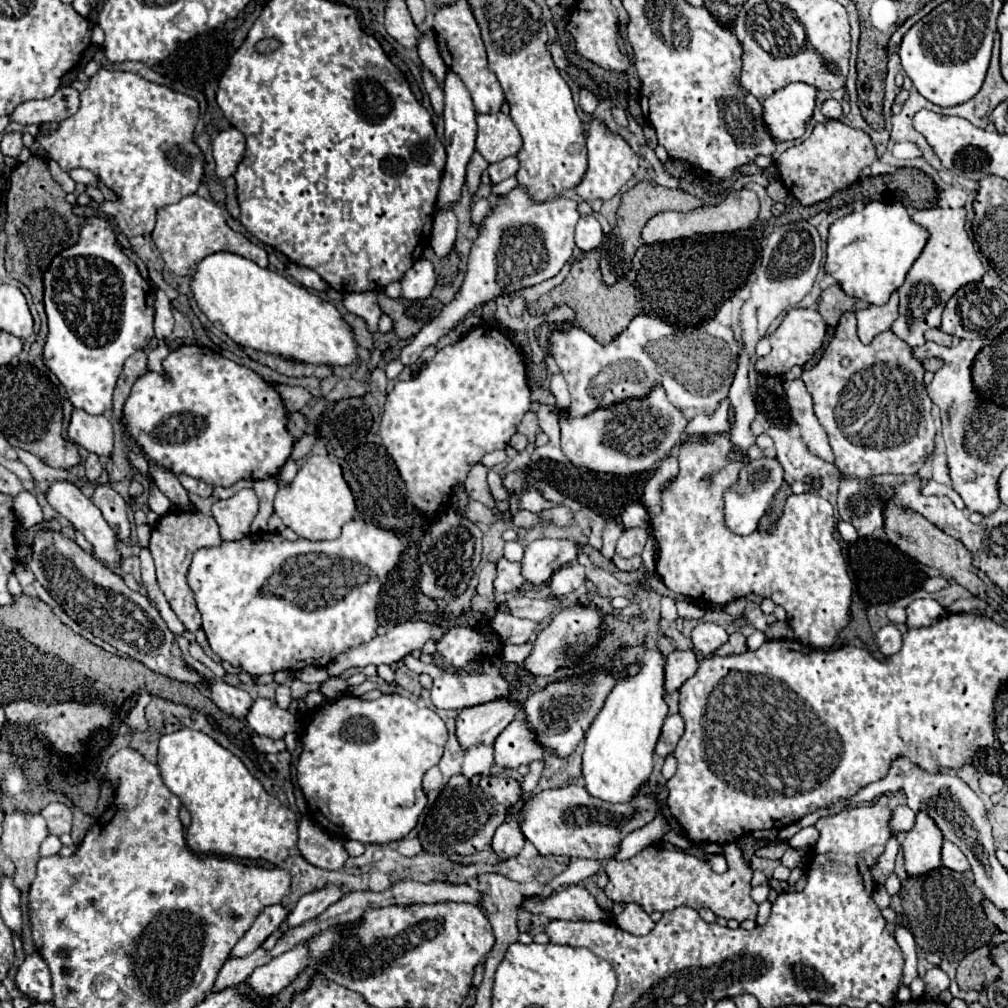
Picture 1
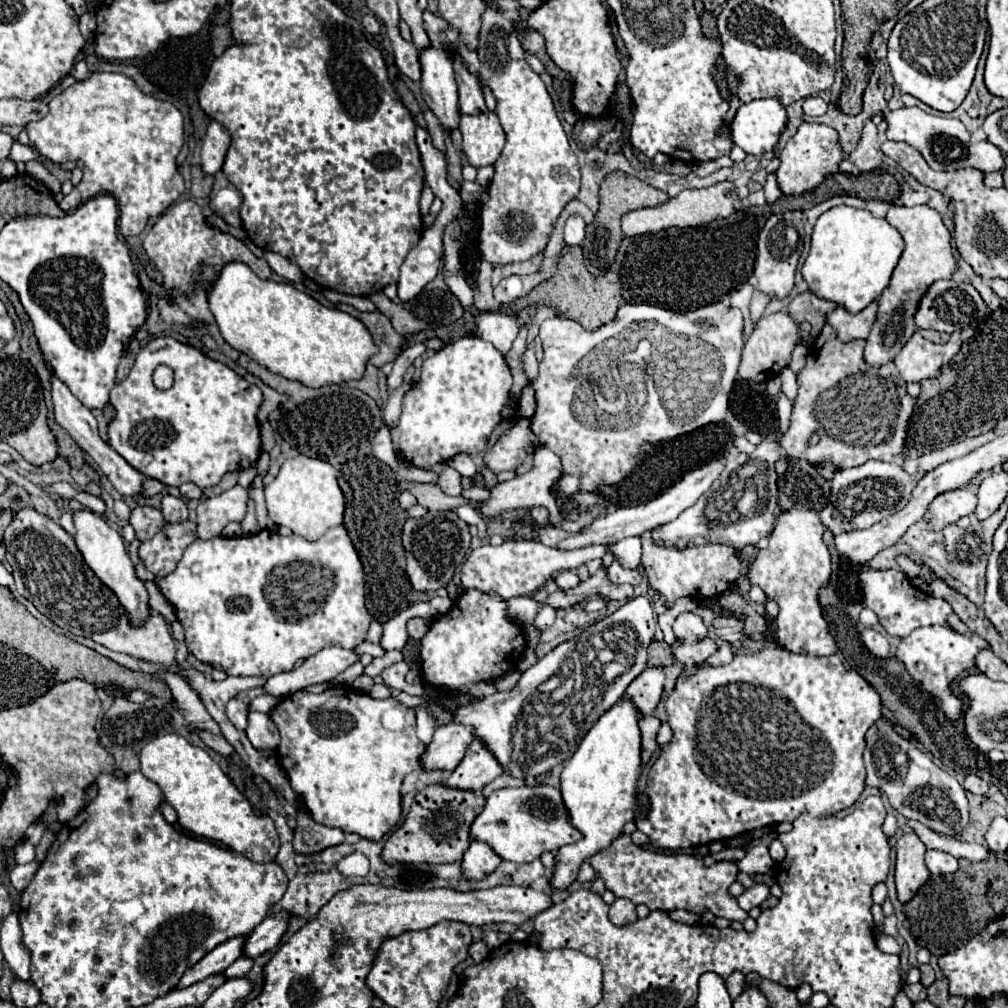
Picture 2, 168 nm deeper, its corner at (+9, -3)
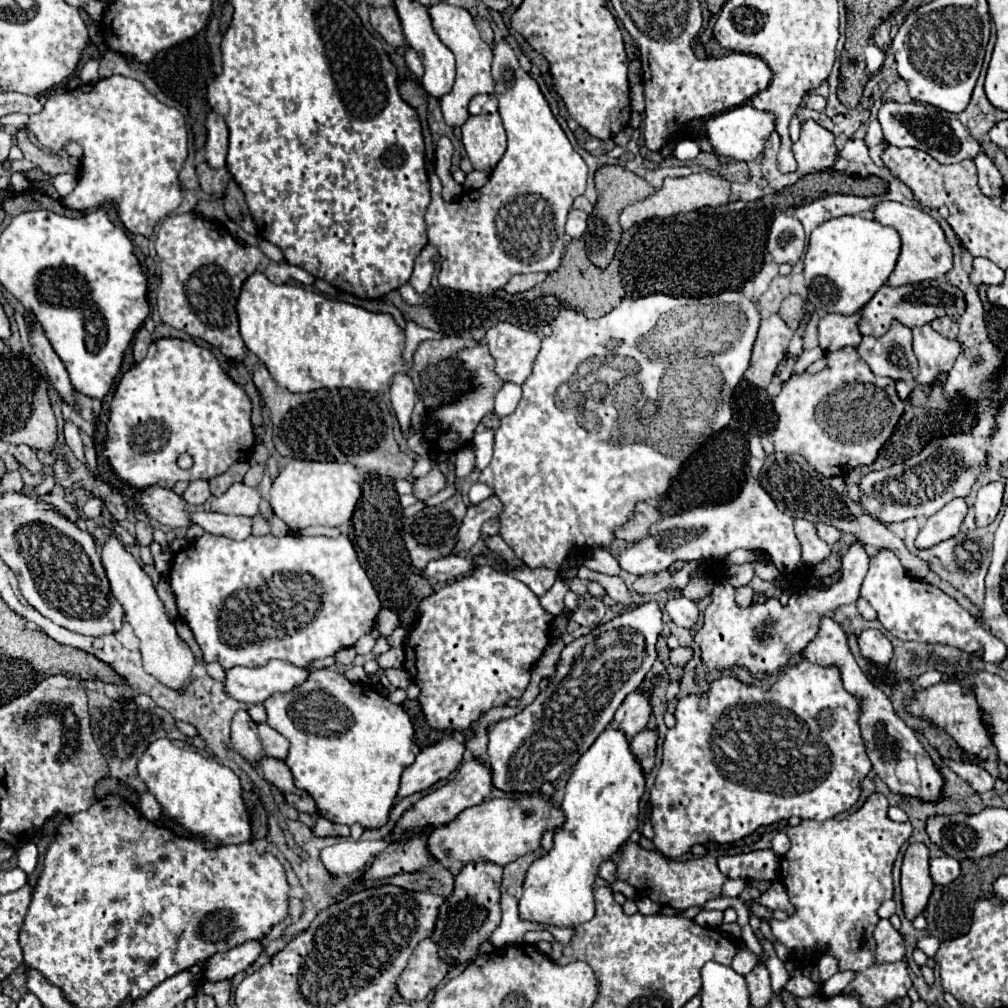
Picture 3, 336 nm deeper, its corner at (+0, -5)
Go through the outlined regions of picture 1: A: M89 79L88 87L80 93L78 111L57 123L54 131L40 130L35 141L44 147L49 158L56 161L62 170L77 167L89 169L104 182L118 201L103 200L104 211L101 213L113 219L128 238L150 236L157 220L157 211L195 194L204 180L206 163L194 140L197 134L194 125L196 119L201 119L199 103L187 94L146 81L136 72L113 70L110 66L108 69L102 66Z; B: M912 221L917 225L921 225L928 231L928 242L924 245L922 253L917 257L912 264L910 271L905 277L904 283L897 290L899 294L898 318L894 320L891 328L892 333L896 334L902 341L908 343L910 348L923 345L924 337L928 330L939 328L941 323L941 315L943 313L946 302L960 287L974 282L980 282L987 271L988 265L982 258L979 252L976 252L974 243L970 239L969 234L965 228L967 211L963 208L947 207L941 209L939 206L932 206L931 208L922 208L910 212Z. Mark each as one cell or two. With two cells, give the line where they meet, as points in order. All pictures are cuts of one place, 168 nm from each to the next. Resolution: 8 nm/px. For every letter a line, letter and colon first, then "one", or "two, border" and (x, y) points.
A: one
B: one

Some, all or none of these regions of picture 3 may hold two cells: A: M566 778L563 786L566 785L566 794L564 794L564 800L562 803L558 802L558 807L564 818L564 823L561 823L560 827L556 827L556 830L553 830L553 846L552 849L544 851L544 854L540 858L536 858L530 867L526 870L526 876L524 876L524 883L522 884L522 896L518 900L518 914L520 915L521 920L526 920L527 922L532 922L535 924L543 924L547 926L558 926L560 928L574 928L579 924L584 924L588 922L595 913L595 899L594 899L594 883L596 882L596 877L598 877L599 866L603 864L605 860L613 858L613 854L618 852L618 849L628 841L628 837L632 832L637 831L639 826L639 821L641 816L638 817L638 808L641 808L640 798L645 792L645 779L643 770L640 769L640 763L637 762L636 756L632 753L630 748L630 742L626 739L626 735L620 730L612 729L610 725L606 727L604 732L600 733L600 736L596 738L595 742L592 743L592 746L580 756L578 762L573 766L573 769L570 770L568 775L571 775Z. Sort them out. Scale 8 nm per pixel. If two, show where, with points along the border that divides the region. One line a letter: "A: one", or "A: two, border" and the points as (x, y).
A: one

